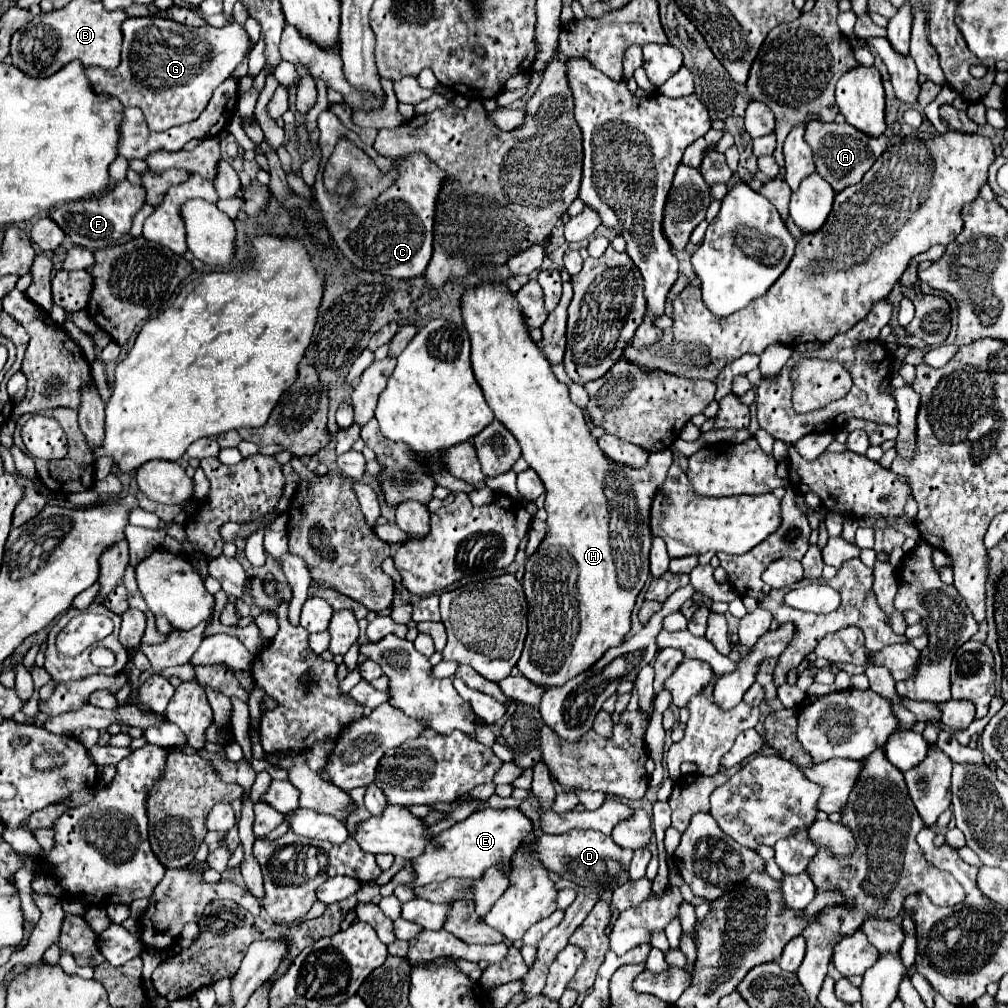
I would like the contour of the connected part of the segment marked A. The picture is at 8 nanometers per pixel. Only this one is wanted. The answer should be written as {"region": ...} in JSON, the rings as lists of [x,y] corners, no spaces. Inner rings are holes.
{"region":[[[813,121],[805,129],[805,141],[813,149],[813,159],[817,173],[833,187],[835,193],[843,191],[845,187],[859,183],[863,173],[881,157],[881,153],[887,149],[889,139],[885,135],[881,137],[871,137],[861,133],[849,123],[837,125],[837,123],[823,123],[823,121]]]}

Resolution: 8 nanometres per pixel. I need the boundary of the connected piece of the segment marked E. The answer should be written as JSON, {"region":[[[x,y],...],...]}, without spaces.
{"region":[[[519,809],[477,811],[477,813],[469,815],[465,821],[453,825],[451,829],[435,835],[435,839],[439,839],[439,843],[443,843],[443,847],[439,847],[439,851],[423,851],[423,855],[419,855],[419,859],[415,859],[415,863],[411,863],[413,873],[415,873],[415,879],[411,885],[421,887],[421,885],[431,883],[431,879],[445,881],[447,863],[455,863],[455,867],[459,869],[459,875],[463,879],[479,879],[489,869],[489,865],[497,865],[497,863],[507,865],[511,855],[523,841],[523,835],[527,835],[531,831],[533,831],[531,821]]]}

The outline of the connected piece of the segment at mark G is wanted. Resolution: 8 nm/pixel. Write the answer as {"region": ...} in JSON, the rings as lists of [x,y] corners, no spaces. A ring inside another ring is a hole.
{"region":[[[129,17],[123,21],[121,33],[123,33],[123,49],[121,49],[119,67],[113,71],[87,67],[85,75],[95,93],[117,97],[123,107],[139,107],[143,111],[147,127],[155,133],[167,131],[169,127],[175,127],[175,125],[195,121],[197,115],[209,103],[213,91],[233,73],[233,69],[243,61],[249,49],[247,31],[237,23],[217,29],[209,25],[189,27],[163,17]]]}

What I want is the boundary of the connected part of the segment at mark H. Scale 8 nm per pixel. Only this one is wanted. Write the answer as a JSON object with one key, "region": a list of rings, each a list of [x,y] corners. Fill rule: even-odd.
{"region":[[[481,281],[475,291],[465,291],[461,295],[461,315],[463,315],[463,323],[465,323],[465,329],[469,333],[469,339],[471,339],[471,367],[473,367],[473,373],[475,373],[475,379],[479,383],[479,387],[483,389],[483,395],[487,399],[487,405],[491,407],[495,419],[499,423],[503,423],[513,435],[515,439],[519,441],[521,445],[521,451],[523,451],[523,459],[529,463],[531,469],[537,471],[537,475],[541,477],[543,485],[545,485],[545,491],[547,491],[547,497],[545,497],[545,509],[549,513],[547,517],[547,535],[543,539],[543,543],[539,545],[539,549],[527,559],[525,563],[525,577],[523,577],[523,589],[525,589],[525,595],[527,595],[527,603],[529,603],[529,633],[527,633],[527,639],[525,639],[525,649],[521,653],[521,659],[517,661],[517,669],[527,677],[531,679],[531,683],[535,685],[543,685],[543,687],[559,687],[563,683],[567,683],[567,679],[573,679],[575,675],[587,671],[589,667],[593,667],[607,649],[611,647],[617,647],[619,643],[623,643],[625,635],[629,633],[631,629],[631,611],[635,607],[635,601],[637,601],[637,595],[641,593],[647,577],[649,577],[649,549],[651,549],[651,531],[649,531],[649,507],[651,507],[651,501],[659,489],[659,485],[663,483],[663,479],[667,477],[667,469],[671,467],[671,451],[665,449],[665,451],[659,451],[659,453],[651,453],[649,455],[649,463],[635,471],[631,467],[625,467],[625,465],[615,465],[611,463],[603,453],[601,449],[597,447],[597,439],[589,433],[589,427],[585,423],[585,417],[583,417],[583,411],[571,403],[569,399],[569,391],[567,391],[567,385],[563,385],[561,381],[557,381],[557,377],[553,375],[551,371],[551,365],[549,361],[545,359],[545,355],[539,351],[539,347],[535,345],[535,341],[529,337],[529,329],[527,325],[523,323],[523,315],[521,315],[521,307],[517,303],[517,299],[513,297],[513,293],[509,291],[509,287],[505,283],[499,283],[499,281]]]}

